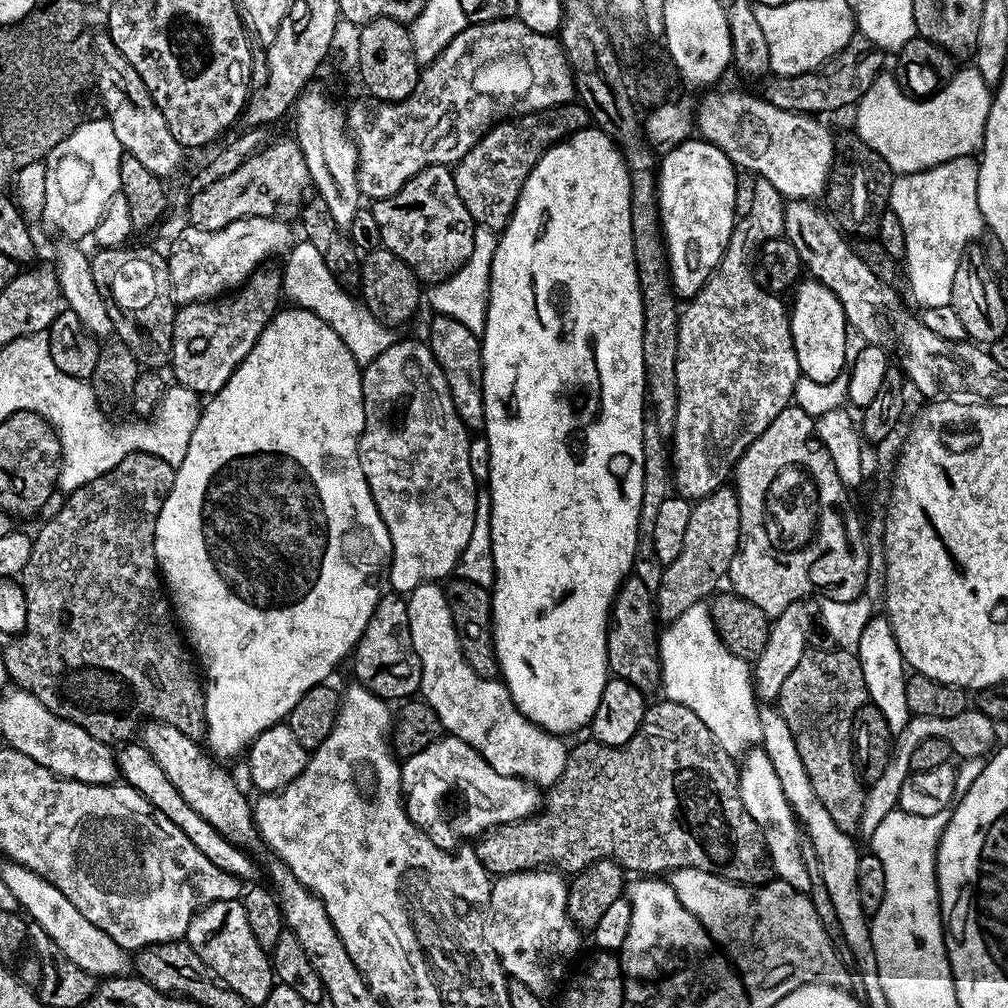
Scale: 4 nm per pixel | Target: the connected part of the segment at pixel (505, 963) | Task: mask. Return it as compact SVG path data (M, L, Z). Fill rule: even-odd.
M533 870L501 876L492 886L490 912L500 919L490 939L505 973L542 998L548 998L552 991L555 993L556 983L564 975L569 975L568 963L580 952L582 936L581 929L568 916L565 877L556 870Z

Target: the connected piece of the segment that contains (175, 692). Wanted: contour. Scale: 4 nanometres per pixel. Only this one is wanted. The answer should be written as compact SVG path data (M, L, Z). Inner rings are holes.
M132 452L129 456L122 457L118 462L118 466L114 466L114 470L94 478L89 484L84 484L78 490L67 493L65 500L68 501L61 506L60 513L48 524L48 540L37 539L33 543L32 556L28 560L29 569L41 568L42 571L48 572L48 604L44 600L29 599L28 611L36 614L36 612L44 612L48 608L48 620L29 619L26 631L5 643L8 645L4 648L2 662L8 671L8 679L13 685L25 688L34 698L38 698L38 701L42 702L47 710L61 716L63 719L76 723L80 727L84 727L94 738L100 739L102 743L111 746L116 744L115 740L120 740L119 742L131 741L138 725L145 718L160 720L161 723L170 726L178 726L178 730L182 730L182 734L193 738L203 737L206 732L202 680L197 669L196 672L192 669L192 660L194 664L193 653L182 643L181 633L174 623L174 616L170 611L170 600L166 595L166 588L162 583L156 559L156 519L162 510L162 502L166 502L166 498L174 486L175 477L176 468L170 462L162 462L162 458L158 458L154 454Z

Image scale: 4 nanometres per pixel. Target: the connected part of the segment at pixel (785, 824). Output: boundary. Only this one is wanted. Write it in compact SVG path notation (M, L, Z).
M753 749L743 757L738 771L740 797L750 818L758 822L766 838L766 850L775 879L781 884L794 886L799 892L810 893L810 874L806 874L806 866L802 858L802 828L796 821L796 815L792 813L790 802L786 802L786 794L782 794L782 782L778 782L778 774L774 774L774 766L770 766L770 758L766 758L763 749Z

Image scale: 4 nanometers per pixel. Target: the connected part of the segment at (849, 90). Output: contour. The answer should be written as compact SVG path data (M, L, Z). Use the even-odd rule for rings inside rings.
M857 34L840 53L831 56L826 63L814 72L803 72L797 76L776 76L773 84L765 92L763 99L769 100L787 112L803 112L805 114L824 114L820 112L836 112L839 108L851 109L870 90L870 86L881 75L882 68L876 60L864 60L866 41Z

